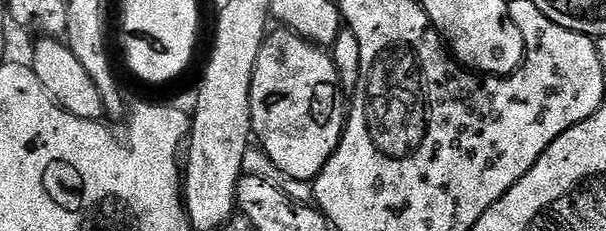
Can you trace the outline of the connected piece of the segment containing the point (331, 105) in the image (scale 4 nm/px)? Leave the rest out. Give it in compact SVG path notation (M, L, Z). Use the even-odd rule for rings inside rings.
M277 30L266 39L264 46L259 50L259 58L255 62L255 70L251 78L251 122L253 123L253 136L261 145L260 151L267 154L267 158L271 158L271 162L275 162L275 166L279 166L279 170L283 170L283 174L287 174L295 182L312 182L316 180L317 176L323 170L323 166L333 156L333 151L336 150L337 144L341 140L341 134L345 130L345 121L347 119L347 100L343 95L343 89L339 82L339 74L337 68L333 64L333 57L328 51L322 50L316 44L310 44L308 40L302 40L295 32L288 30Z

